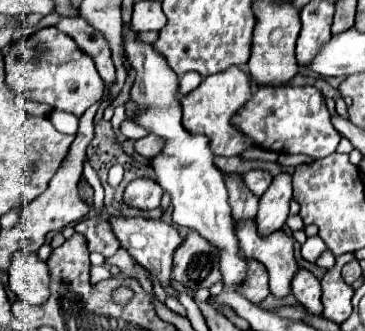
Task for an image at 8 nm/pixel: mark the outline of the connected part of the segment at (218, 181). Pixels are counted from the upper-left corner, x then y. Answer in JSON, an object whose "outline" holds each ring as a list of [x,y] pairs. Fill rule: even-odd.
{"outline":[[[130,26],[126,34],[126,50],[128,50],[128,60],[136,70],[136,82],[132,86],[130,100],[126,102],[126,112],[128,118],[136,120],[148,132],[162,136],[166,140],[162,154],[152,160],[152,168],[156,172],[158,184],[172,196],[174,224],[188,226],[190,230],[206,238],[214,248],[218,248],[222,282],[226,290],[238,292],[240,284],[244,284],[246,280],[248,264],[246,258],[240,254],[236,228],[228,206],[224,176],[212,162],[214,154],[210,154],[208,138],[184,130],[180,116],[180,100],[178,100],[178,76],[172,70],[168,70],[168,62],[160,58],[160,54],[152,48],[152,44],[144,44],[136,40],[136,34],[130,30]]]}

